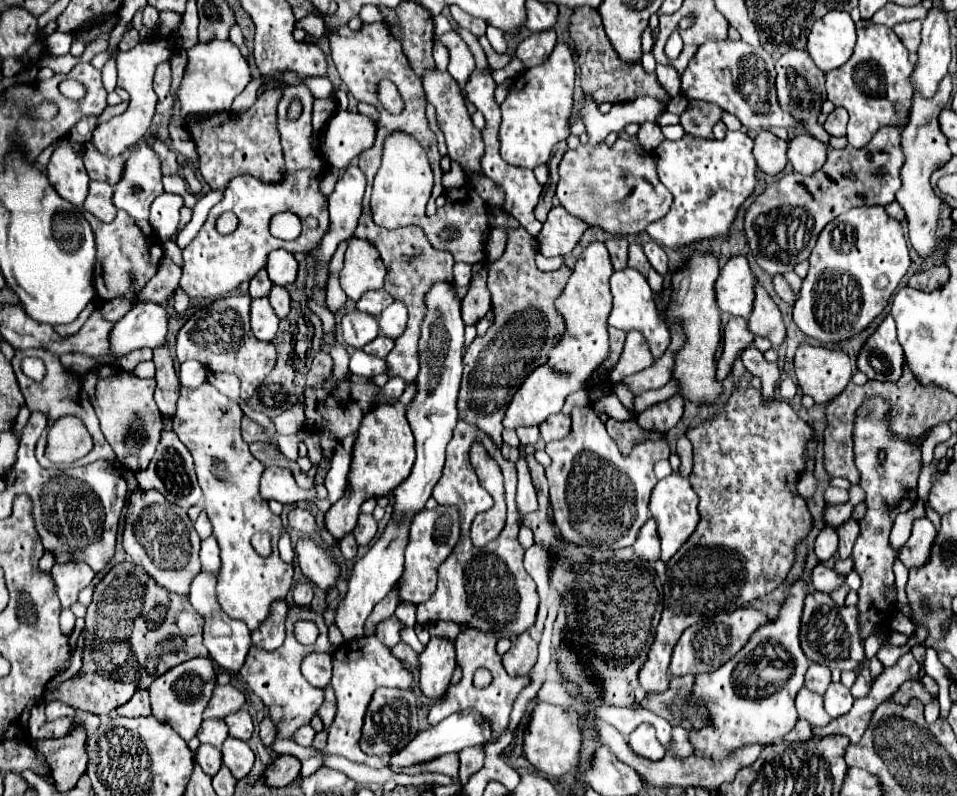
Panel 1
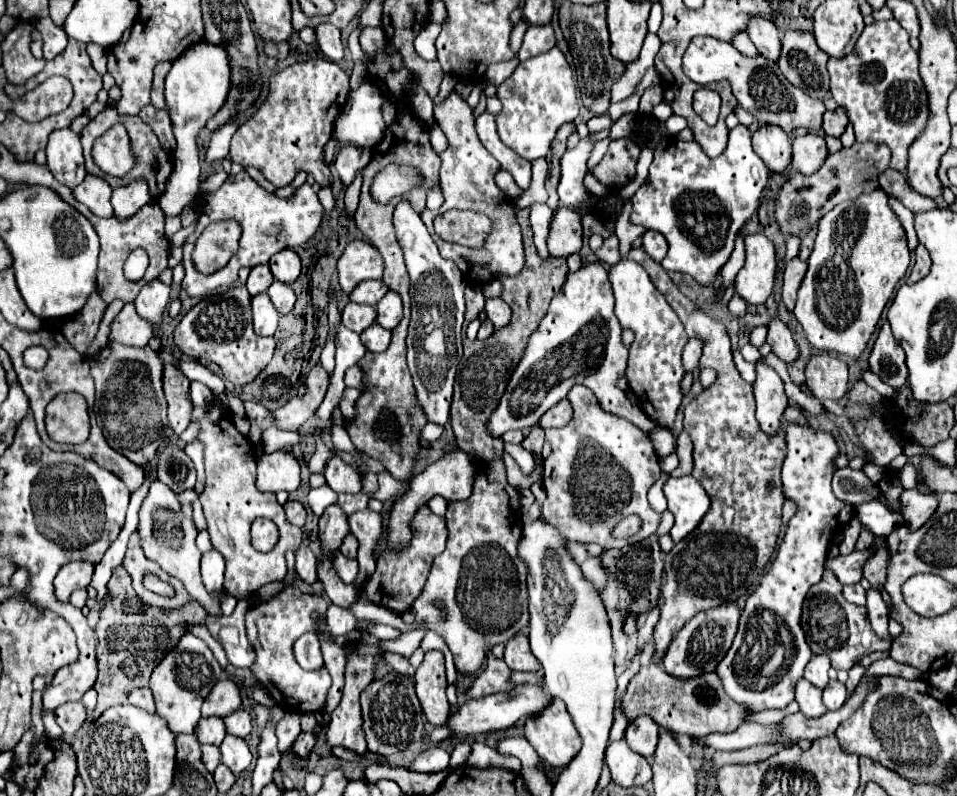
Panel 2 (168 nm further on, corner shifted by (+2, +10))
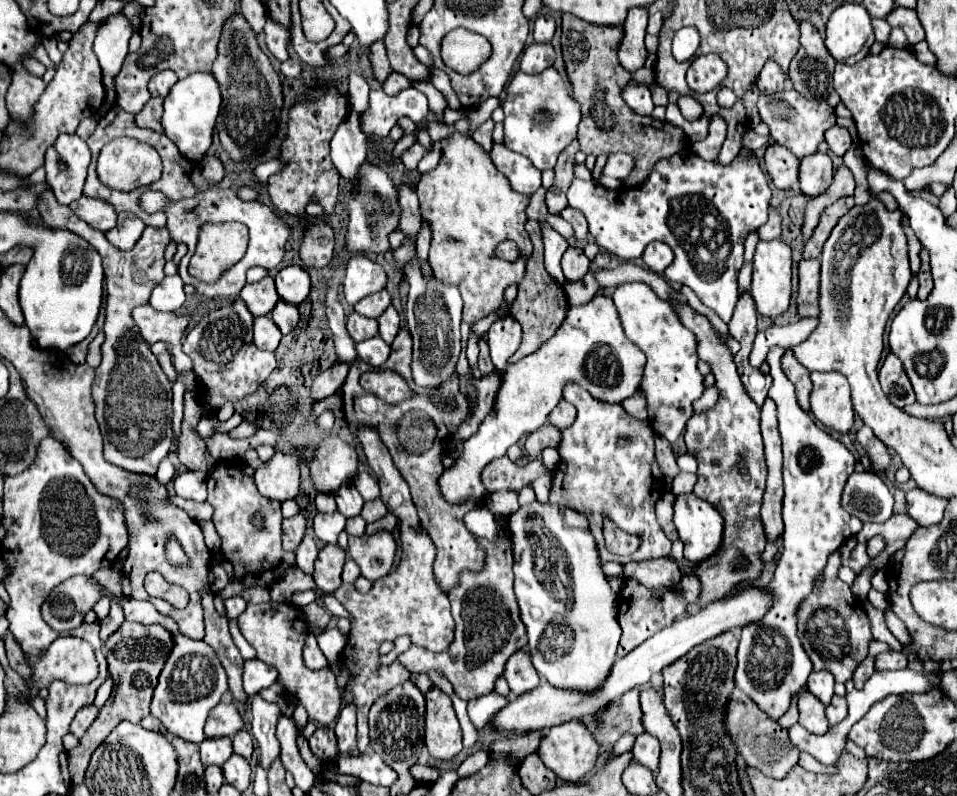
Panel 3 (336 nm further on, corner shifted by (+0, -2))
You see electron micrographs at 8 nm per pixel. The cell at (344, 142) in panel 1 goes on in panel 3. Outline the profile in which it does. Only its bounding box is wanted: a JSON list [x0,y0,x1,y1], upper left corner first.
[361,86,429,138]

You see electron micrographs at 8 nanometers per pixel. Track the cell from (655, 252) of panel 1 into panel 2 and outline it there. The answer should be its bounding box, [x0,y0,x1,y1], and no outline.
[643,230,667,262]

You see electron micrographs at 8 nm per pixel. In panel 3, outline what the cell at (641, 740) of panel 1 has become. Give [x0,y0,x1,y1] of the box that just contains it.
[633,734,659,770]

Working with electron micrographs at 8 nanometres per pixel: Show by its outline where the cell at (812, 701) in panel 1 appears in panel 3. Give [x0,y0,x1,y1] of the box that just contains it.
[799,692,829,734]

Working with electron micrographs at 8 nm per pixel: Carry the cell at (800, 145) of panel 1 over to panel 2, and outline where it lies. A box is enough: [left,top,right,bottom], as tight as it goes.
[793,134,827,174]

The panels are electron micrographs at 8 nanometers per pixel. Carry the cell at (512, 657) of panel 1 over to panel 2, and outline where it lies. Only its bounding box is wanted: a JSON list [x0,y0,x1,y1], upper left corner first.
[505,632,539,672]

